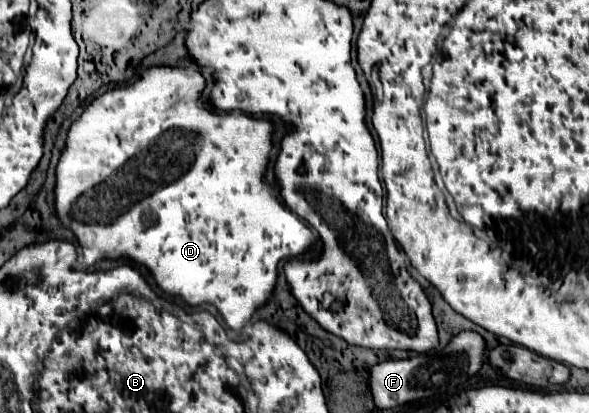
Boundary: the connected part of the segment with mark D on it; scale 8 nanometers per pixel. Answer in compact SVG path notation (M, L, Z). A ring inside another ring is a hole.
M151 67L145 75L139 77L133 85L119 87L113 91L107 91L105 95L97 97L85 111L83 115L71 125L69 135L67 135L67 149L59 159L57 165L57 187L55 187L55 209L65 227L69 227L75 233L78 259L77 270L89 271L95 265L96 255L111 255L111 257L129 257L141 265L147 265L157 281L157 285L169 293L177 295L189 305L213 305L221 311L225 317L225 325L229 331L239 333L241 327L247 323L251 313L263 305L277 279L277 263L281 259L291 259L299 253L303 253L311 241L311 229L301 223L301 219L291 213L279 197L273 197L271 185L265 181L265 167L269 161L271 153L271 135L273 135L273 125L267 119L253 119L243 113L215 113L205 109L199 103L199 95L205 87L205 81L199 71L193 69L181 69L181 67ZM139 201L147 201L143 213L139 215Z

